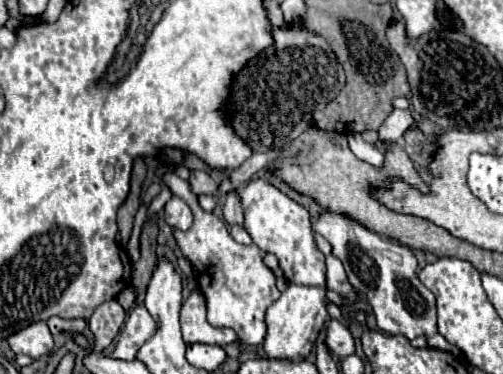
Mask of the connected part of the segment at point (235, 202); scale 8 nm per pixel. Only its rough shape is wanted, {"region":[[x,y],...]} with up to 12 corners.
{"region":[[227,193],[223,217],[243,227],[243,209],[235,193]]}

